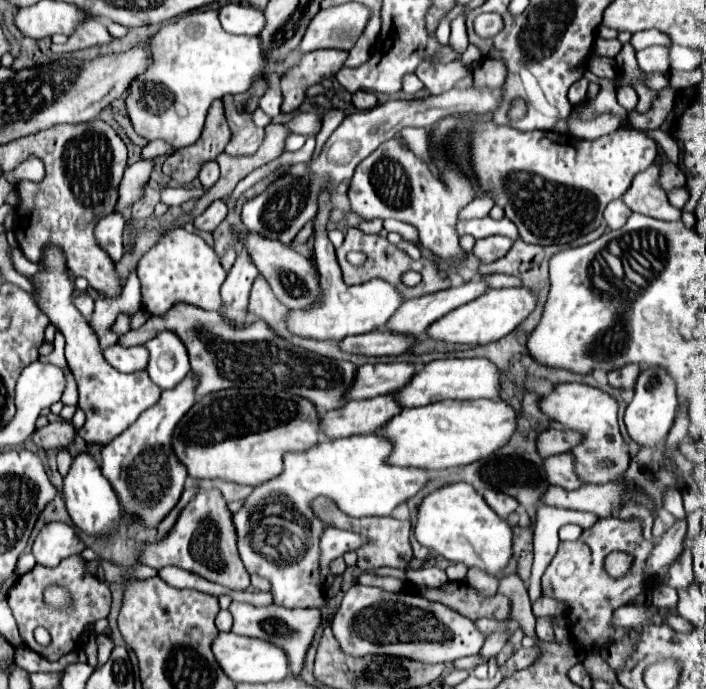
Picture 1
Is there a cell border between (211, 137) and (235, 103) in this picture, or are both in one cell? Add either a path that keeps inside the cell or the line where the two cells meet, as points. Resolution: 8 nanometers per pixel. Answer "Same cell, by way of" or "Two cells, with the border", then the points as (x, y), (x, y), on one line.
Two cells, with the border (222, 99), (225, 106), (226, 120), (228, 126), (231, 128), (232, 133), (231, 140), (225, 147), (225, 151)

